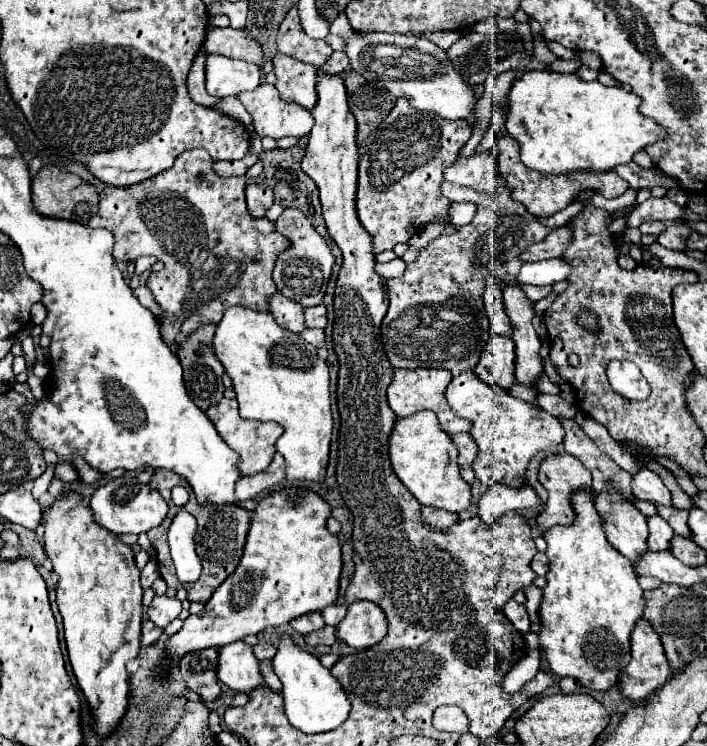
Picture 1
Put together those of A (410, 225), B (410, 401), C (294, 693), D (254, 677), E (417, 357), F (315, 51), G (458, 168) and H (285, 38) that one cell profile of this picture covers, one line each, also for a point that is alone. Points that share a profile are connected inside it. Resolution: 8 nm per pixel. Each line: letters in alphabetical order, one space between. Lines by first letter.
A
B
C
D
E
F H
G

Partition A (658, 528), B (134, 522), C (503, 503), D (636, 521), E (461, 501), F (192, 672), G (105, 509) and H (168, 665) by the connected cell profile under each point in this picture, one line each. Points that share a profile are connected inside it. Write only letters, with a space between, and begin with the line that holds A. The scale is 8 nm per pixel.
A
B G
C
D
E
F
H

